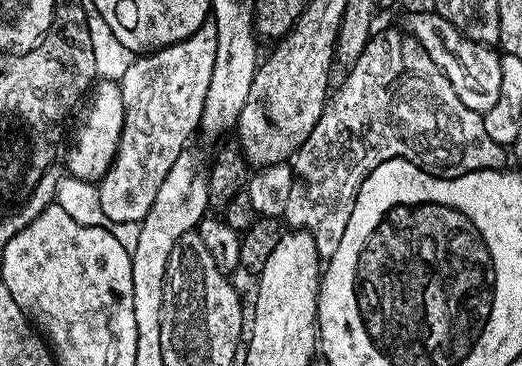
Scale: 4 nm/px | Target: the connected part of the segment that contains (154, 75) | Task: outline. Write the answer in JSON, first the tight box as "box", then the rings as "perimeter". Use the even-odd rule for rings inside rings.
{"box":[98,21,217,225],"perimeter":[[[204,21],[195,32],[170,47],[140,54],[129,65],[121,80],[123,93],[123,132],[119,138],[119,148],[115,160],[107,174],[98,180],[99,200],[107,219],[115,225],[125,223],[140,224],[149,213],[157,191],[165,181],[165,173],[173,169],[173,161],[188,146],[194,131],[200,130],[199,122],[205,105],[205,93],[209,93],[209,81],[213,78],[213,61],[217,61],[217,25],[214,21]]]}

